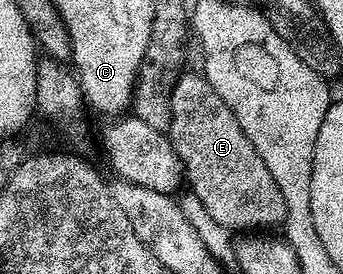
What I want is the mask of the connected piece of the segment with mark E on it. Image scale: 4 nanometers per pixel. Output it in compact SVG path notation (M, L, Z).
M189 71L182 72L181 76L177 78L176 85L172 91L172 118L169 120L169 127L167 130L167 136L169 141L173 145L173 150L176 153L176 157L181 160L182 174L187 185L190 185L190 192L202 207L207 215L210 215L212 221L224 227L233 233L241 233L244 231L259 231L262 229L271 229L267 227L273 227L275 225L280 226L286 217L286 203L283 200L283 193L279 191L278 184L275 183L275 179L272 178L271 173L267 170L267 165L263 163L263 159L259 158L259 153L255 151L254 144L247 139L246 133L241 127L239 127L238 120L235 119L234 113L227 103L219 97L219 93L215 91L212 85L206 80L204 74L200 72L189 73Z

